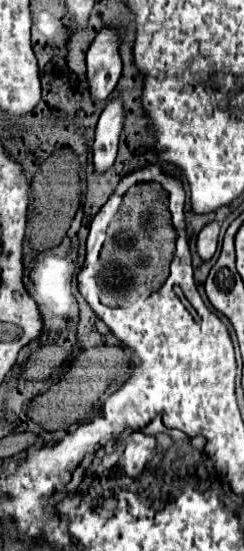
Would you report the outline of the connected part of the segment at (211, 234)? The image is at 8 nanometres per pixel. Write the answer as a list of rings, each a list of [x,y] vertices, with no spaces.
[[[209,222],[197,238],[197,252],[201,256],[201,260],[211,260],[211,256],[217,250],[217,240],[219,240],[219,224],[217,222]]]

